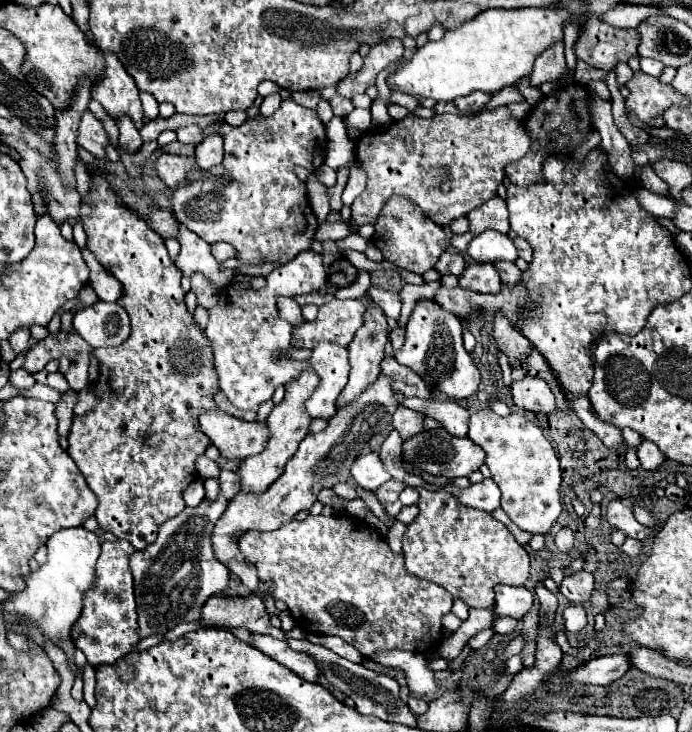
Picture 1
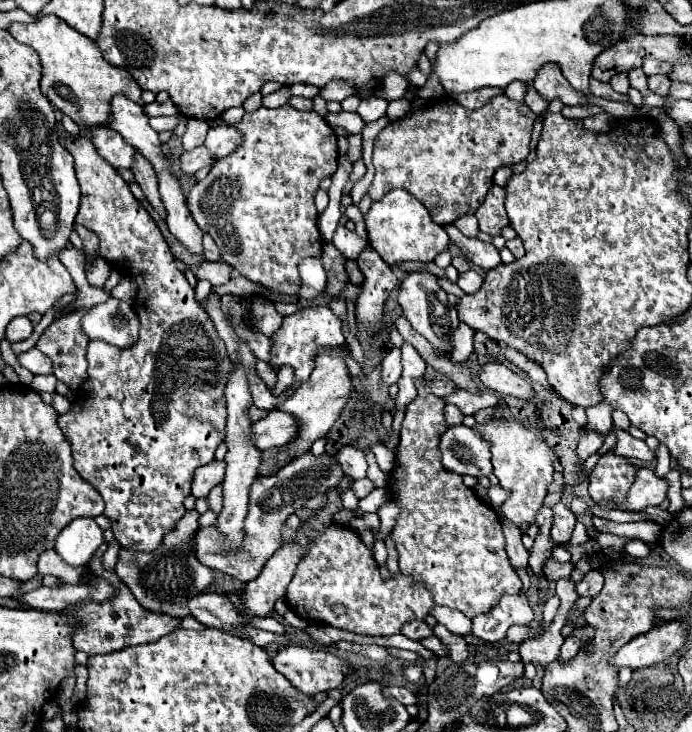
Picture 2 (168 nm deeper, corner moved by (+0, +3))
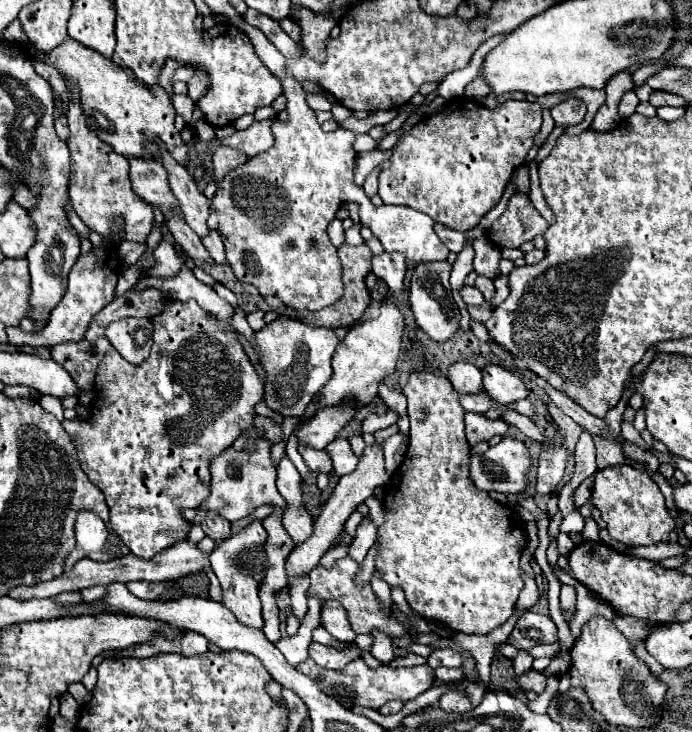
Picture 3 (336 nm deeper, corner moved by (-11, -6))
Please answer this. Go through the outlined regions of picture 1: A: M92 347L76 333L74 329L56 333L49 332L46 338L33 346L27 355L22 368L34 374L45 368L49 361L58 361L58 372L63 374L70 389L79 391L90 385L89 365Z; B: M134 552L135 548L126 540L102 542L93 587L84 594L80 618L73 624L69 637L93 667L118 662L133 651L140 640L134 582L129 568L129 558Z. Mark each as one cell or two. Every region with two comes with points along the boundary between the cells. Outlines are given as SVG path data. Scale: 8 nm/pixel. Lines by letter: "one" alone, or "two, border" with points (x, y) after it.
A: one
B: one

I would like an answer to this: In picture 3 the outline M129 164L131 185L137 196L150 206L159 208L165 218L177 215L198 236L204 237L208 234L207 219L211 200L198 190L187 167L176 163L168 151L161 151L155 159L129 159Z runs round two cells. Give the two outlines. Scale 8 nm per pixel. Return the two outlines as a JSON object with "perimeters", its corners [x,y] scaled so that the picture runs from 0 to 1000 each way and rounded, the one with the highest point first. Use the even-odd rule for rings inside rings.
{"perimeters":[[[[233,206],[225,216],[243,234],[246,257],[260,276],[263,290],[267,294],[267,306],[275,309],[275,313],[286,322],[298,322],[302,316],[299,299],[305,273],[286,260],[286,254],[279,240],[272,236],[270,228],[254,223],[243,206]]],[[[186,217],[188,246],[198,268],[230,284],[238,298],[256,294],[267,302],[262,280],[246,257],[243,234],[224,217]]]]}

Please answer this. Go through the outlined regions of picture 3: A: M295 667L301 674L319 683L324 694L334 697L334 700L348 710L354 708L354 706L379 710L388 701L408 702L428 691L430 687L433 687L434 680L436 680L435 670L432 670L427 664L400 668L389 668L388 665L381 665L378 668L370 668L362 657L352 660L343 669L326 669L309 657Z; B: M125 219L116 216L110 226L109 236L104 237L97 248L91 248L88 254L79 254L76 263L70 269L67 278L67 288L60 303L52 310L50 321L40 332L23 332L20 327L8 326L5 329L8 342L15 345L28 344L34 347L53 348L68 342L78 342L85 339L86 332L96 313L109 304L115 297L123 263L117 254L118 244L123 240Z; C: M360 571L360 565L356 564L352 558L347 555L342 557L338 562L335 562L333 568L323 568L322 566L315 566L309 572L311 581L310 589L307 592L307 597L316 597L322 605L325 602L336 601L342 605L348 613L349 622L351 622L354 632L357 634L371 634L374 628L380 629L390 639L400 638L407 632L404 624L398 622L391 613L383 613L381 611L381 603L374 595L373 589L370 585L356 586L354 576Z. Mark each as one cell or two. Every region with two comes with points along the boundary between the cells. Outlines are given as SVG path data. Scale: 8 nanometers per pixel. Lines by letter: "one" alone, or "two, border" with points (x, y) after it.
A: one
B: one
C: one

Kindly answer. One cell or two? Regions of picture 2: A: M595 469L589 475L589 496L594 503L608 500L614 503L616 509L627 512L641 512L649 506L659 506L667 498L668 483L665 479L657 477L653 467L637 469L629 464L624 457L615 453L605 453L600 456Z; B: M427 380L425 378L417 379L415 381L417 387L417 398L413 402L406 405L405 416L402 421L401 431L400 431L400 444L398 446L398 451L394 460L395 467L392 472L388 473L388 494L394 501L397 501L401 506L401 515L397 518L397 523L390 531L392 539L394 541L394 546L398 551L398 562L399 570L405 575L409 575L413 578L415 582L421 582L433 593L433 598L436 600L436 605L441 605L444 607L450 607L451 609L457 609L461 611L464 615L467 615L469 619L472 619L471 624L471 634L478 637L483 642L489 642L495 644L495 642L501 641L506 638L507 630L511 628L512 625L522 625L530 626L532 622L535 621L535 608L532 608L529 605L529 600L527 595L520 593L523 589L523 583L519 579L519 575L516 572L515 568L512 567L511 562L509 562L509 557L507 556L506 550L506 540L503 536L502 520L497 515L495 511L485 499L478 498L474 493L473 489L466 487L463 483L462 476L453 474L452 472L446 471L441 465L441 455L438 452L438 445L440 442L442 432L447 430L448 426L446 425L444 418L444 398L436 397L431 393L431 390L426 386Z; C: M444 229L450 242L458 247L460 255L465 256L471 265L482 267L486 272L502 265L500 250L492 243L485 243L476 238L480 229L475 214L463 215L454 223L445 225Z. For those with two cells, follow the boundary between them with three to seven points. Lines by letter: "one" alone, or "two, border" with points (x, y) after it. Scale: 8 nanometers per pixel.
A: two, border (637, 469), (633, 473), (632, 482), (622, 500), (622, 508)
B: two, border (519, 593), (504, 593), (492, 607), (483, 613), (477, 614), (473, 619)
C: two, border (452, 225), (467, 236), (475, 238)

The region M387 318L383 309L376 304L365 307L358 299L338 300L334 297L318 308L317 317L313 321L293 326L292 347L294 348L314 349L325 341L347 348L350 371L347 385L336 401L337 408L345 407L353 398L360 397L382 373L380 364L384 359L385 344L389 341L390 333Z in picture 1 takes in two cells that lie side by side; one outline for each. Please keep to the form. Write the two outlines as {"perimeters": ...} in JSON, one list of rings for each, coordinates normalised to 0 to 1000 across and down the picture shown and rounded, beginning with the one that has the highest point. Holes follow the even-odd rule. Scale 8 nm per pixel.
{"perimeters":[[[[483,406],[460,421],[452,439],[423,445],[422,474],[454,477],[470,466],[504,474],[513,454],[525,444],[527,423],[525,413],[517,408],[488,410]]],[[[543,415],[529,419],[525,444],[513,454],[510,464],[501,474],[506,507],[501,526],[486,548],[487,557],[499,556],[510,544],[520,542],[525,534],[532,531],[533,526],[539,526],[539,520],[552,510],[549,497],[555,490],[556,470],[562,466],[564,455],[559,434],[553,422]]]]}

